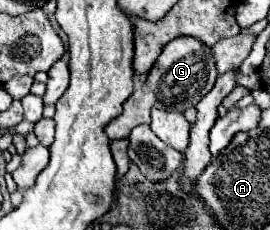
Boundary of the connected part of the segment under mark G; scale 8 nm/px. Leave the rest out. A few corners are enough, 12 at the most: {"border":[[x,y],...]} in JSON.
{"border":[[172,40],[106,126],[110,140],[150,124],[184,112],[218,76],[208,46]]}

